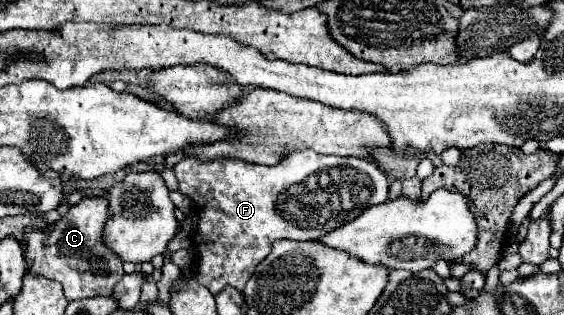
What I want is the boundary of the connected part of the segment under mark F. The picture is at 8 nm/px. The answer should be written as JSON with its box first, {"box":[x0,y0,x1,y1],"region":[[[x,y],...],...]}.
{"box":[173,150,389,296],"region":[[[287,150],[275,166],[249,164],[231,158],[201,162],[187,156],[177,162],[173,170],[179,180],[179,192],[187,194],[197,208],[199,224],[193,232],[193,240],[197,244],[197,280],[213,296],[217,296],[225,286],[233,286],[243,292],[253,268],[271,252],[271,244],[275,240],[317,240],[325,232],[355,220],[365,208],[383,204],[389,188],[389,180],[377,164],[353,156],[323,156],[313,150]]]}

